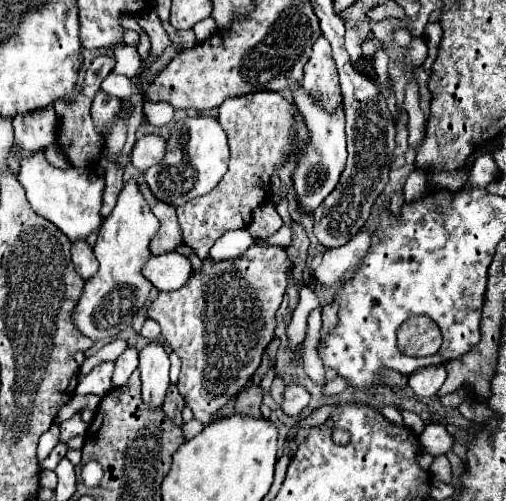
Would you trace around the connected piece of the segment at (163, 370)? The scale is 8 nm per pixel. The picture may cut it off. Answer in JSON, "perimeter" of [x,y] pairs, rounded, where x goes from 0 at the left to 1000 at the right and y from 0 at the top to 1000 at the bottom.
{"perimeter":[[[296,681],[277,701],[277,729],[281,745],[281,792],[285,804],[296,812],[316,812],[324,804],[328,776],[336,772],[336,717],[328,693],[312,681]]]}

